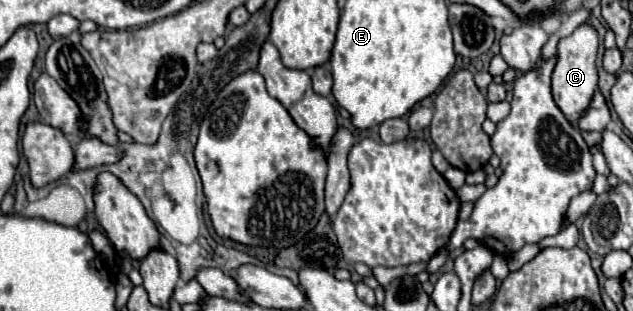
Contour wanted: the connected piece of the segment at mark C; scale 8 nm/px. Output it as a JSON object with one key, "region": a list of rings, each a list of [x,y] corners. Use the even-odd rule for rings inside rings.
{"region":[[[585,23],[577,27],[571,37],[561,39],[557,47],[557,65],[553,71],[553,99],[573,127],[579,125],[579,119],[589,109],[593,93],[597,89],[597,67],[595,67],[597,45],[599,45],[597,31],[589,27],[589,23]]]}

